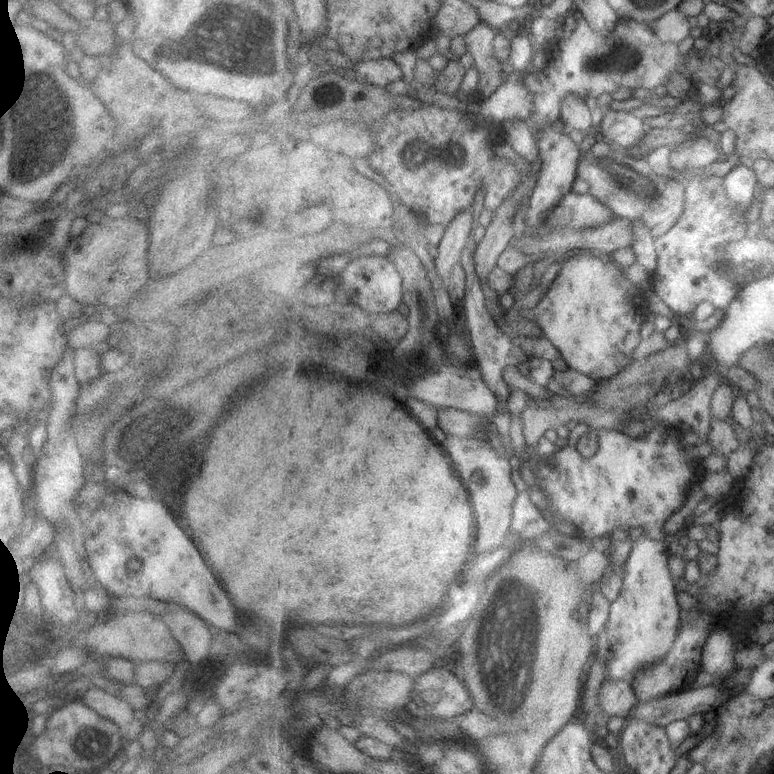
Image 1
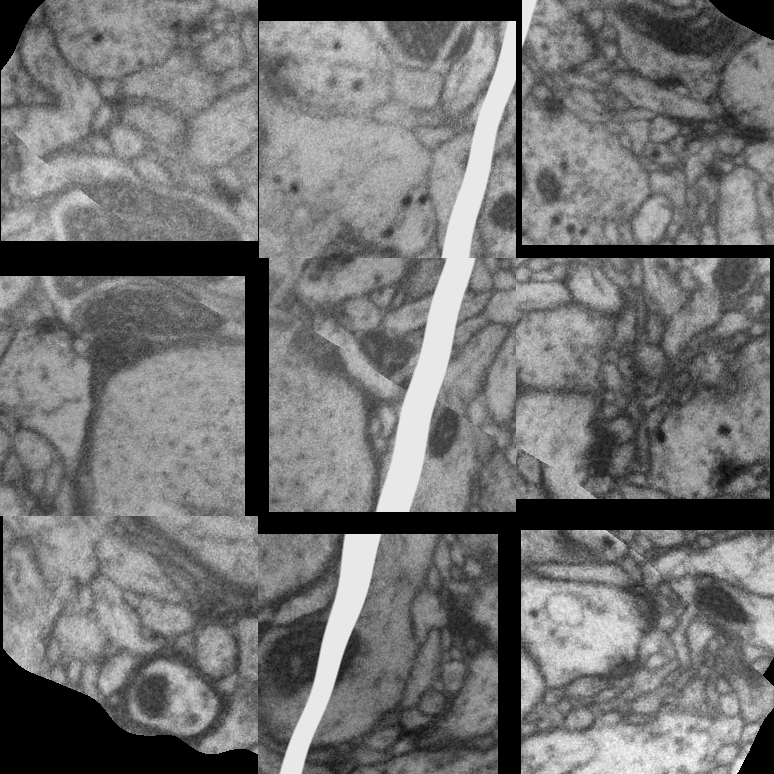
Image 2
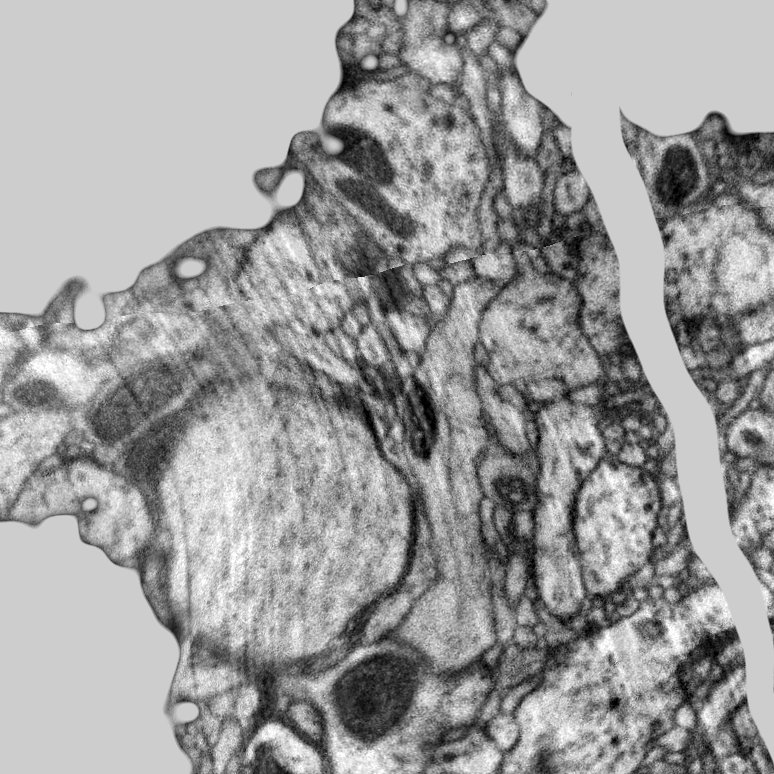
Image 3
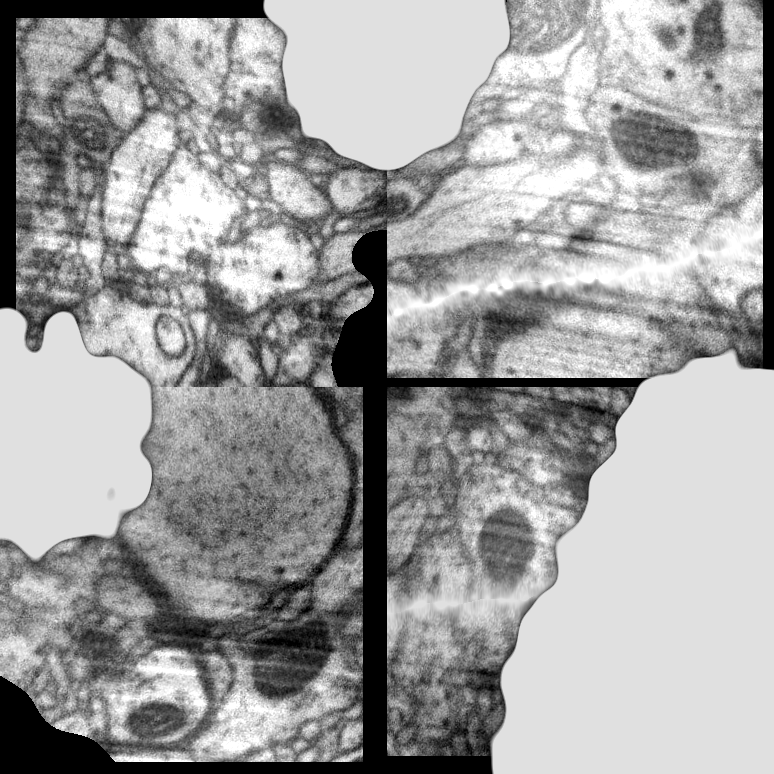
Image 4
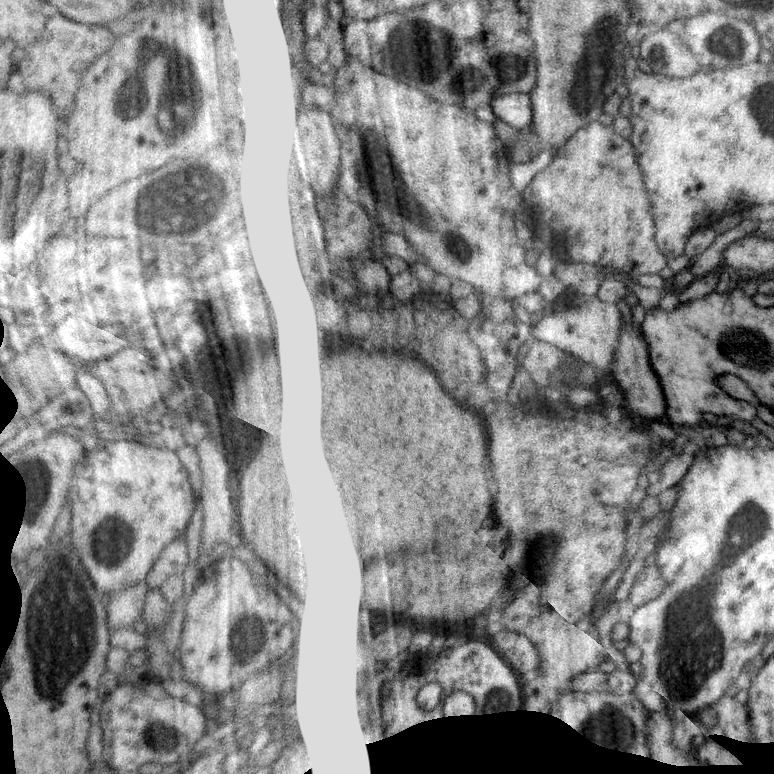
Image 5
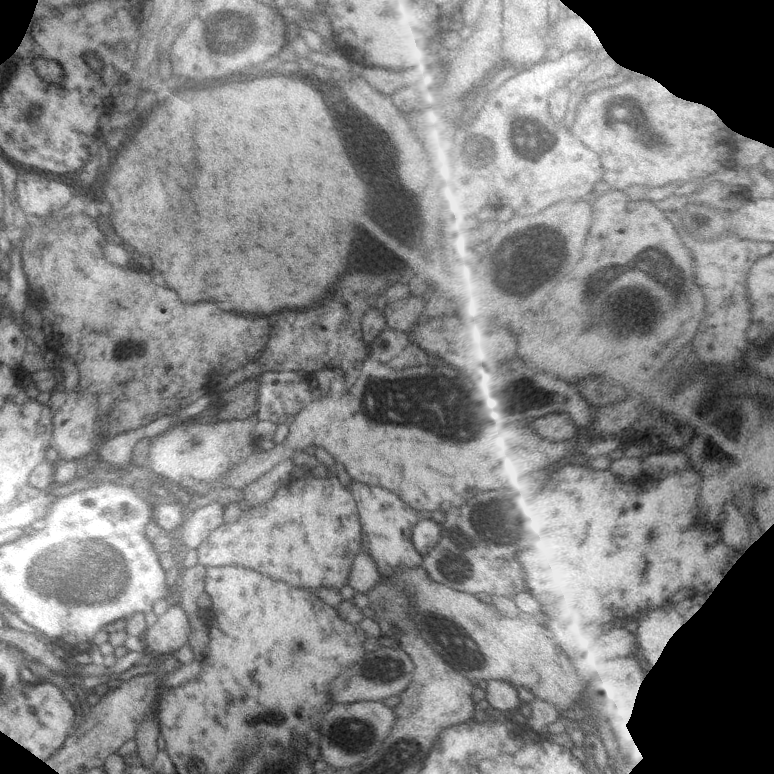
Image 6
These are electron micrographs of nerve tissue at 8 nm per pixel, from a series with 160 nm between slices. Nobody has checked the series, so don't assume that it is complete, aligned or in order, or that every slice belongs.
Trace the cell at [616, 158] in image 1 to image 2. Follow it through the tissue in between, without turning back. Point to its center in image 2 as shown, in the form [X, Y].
[661, 268]

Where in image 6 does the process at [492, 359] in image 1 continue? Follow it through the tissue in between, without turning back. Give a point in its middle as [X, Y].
[474, 556]

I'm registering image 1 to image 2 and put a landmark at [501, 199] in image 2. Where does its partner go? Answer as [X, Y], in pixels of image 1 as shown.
[403, 148]

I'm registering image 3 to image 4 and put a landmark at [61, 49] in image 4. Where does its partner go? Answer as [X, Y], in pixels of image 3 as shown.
[450, 430]

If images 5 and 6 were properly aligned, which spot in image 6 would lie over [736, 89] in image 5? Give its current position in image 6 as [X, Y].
[310, 711]

